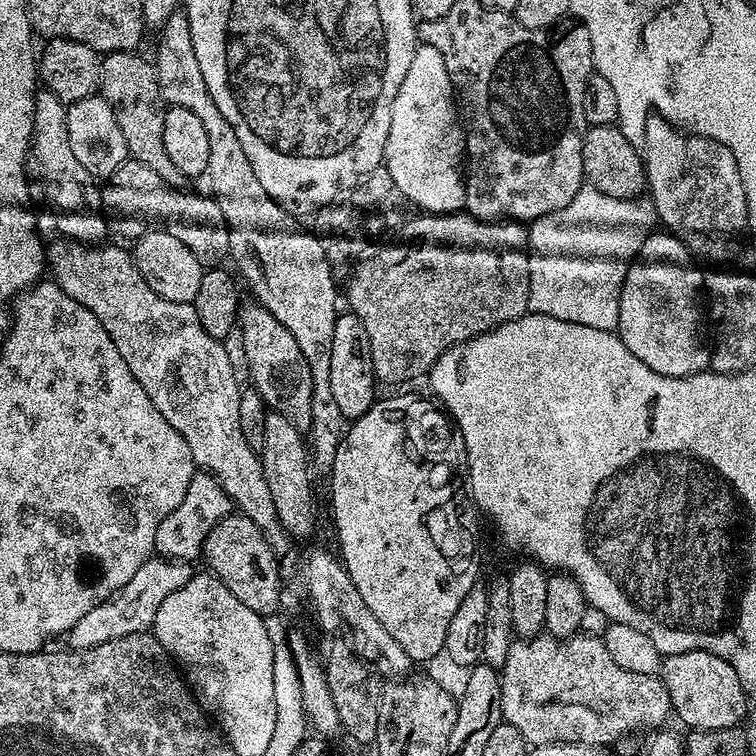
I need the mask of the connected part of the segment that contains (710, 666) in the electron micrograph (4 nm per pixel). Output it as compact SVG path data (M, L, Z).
M683 652L664 656L659 678L670 694L672 712L688 730L722 730L743 725L750 701L730 662L709 652Z

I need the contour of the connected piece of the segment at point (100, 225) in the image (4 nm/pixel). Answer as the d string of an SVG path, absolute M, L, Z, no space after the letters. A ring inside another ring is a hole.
M37 91L30 152L34 160L36 156L36 164L40 167L39 175L43 179L47 199L52 199L53 206L60 208L60 217L56 220L60 227L59 235L78 240L81 244L95 245L103 241L108 232L108 224L104 221L106 212L102 207L102 188L90 170L85 170L78 163L78 158L72 151L70 137L66 135L67 113L66 105L54 93Z

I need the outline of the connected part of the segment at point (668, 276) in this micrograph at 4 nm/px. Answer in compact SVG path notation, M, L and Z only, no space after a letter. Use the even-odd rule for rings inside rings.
M667 230L653 231L646 238L640 255L628 267L618 302L618 335L620 341L638 358L646 362L650 370L667 376L693 376L705 371L712 359L712 349L706 336L706 316L702 311L702 293L706 288L706 276L695 264L693 253L676 236Z

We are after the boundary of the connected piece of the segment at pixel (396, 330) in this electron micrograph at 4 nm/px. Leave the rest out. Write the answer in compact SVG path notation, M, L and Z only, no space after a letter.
M463 211L449 212L447 214L420 214L417 220L409 219L405 223L398 239L375 252L369 260L359 261L351 269L352 277L348 280L347 307L358 318L362 318L362 326L366 326L366 334L370 334L370 358L374 362L374 374L381 385L404 384L407 380L416 380L427 377L431 372L434 362L446 350L458 346L462 342L472 340L475 336L486 334L506 322L514 322L518 317L529 311L528 291L530 278L528 277L528 228L520 222L489 222L475 220L474 217Z

